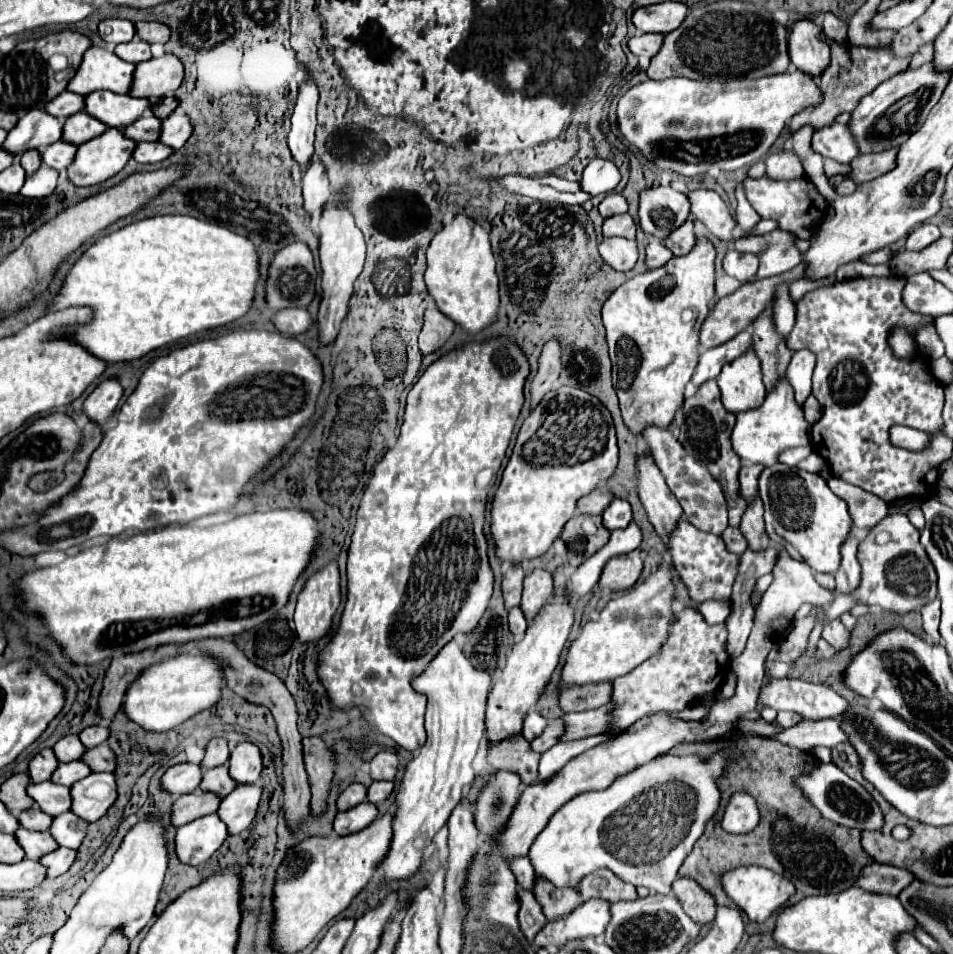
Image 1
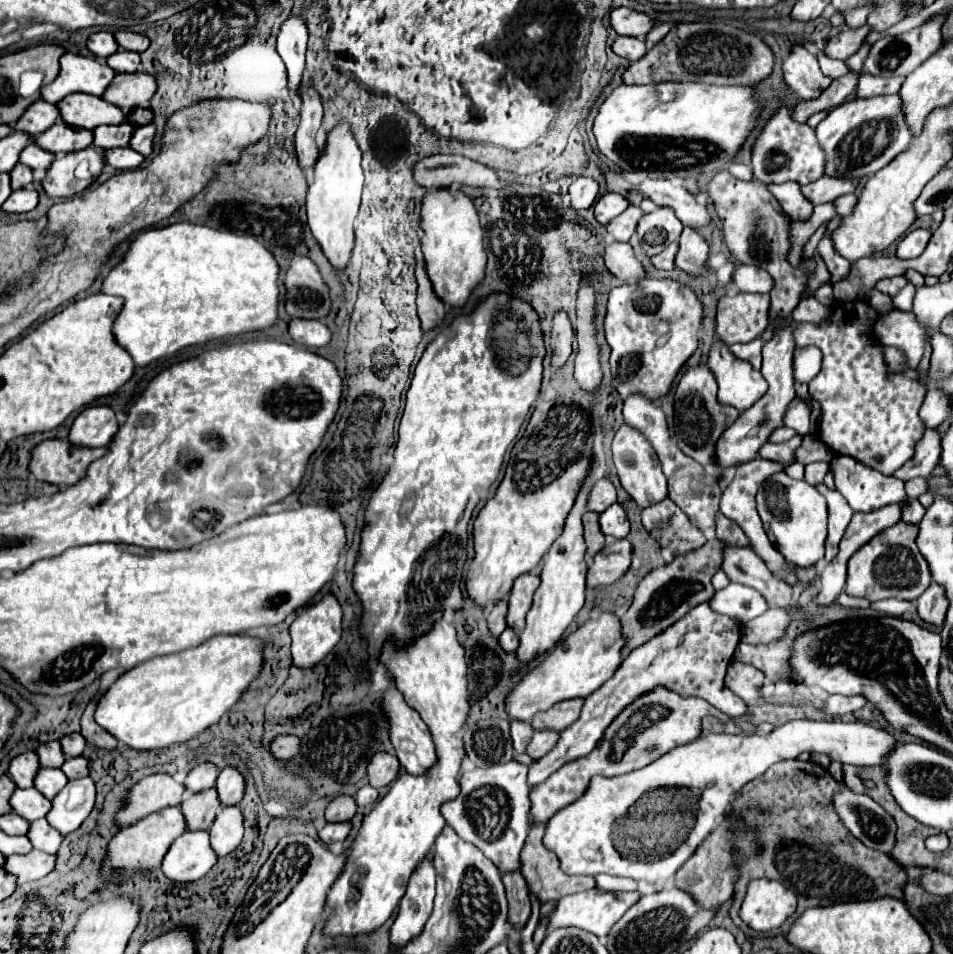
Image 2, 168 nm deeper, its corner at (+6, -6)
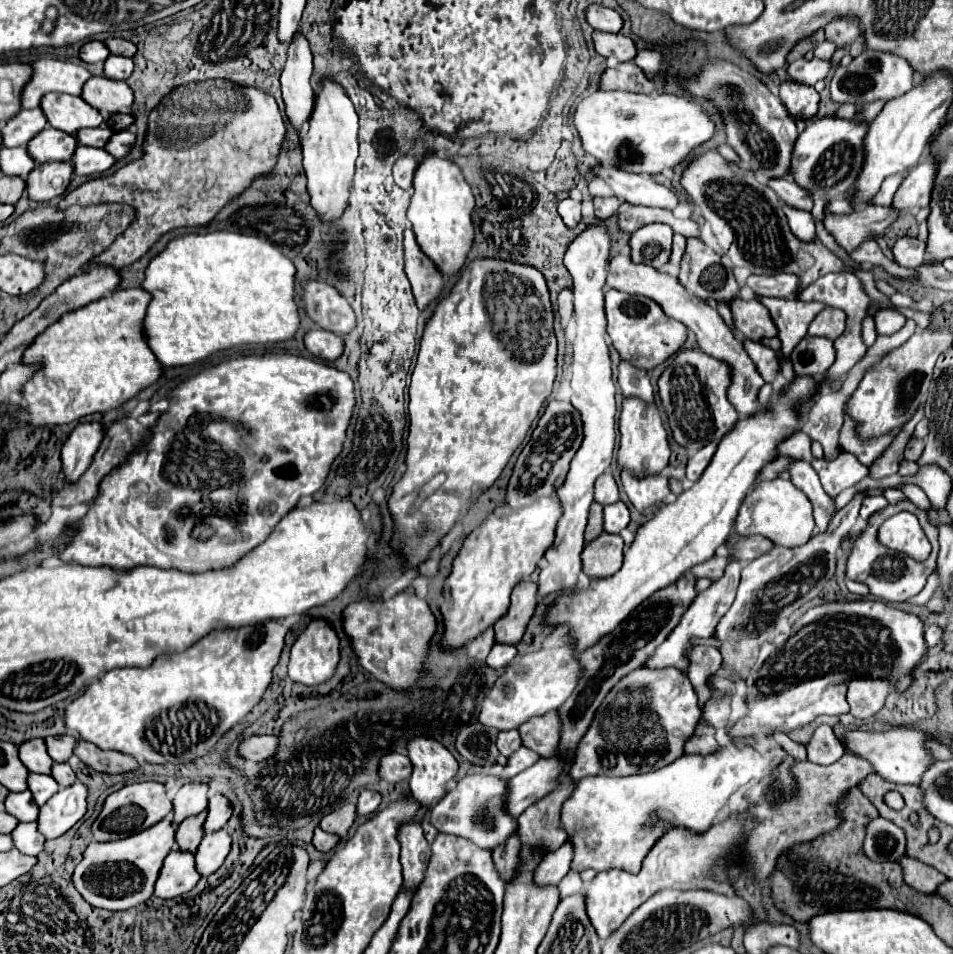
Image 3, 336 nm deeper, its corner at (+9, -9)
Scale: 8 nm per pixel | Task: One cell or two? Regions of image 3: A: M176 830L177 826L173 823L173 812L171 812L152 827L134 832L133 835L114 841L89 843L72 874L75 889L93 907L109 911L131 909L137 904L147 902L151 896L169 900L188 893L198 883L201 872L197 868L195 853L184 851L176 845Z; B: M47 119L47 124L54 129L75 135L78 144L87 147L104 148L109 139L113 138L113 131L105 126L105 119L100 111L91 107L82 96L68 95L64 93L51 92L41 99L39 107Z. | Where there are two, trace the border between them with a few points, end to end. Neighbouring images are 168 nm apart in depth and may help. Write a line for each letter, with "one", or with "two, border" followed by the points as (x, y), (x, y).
A: two, border (175, 844), (163, 858), (154, 883), (153, 895)
B: two, border (103, 125), (81, 128), (75, 134)

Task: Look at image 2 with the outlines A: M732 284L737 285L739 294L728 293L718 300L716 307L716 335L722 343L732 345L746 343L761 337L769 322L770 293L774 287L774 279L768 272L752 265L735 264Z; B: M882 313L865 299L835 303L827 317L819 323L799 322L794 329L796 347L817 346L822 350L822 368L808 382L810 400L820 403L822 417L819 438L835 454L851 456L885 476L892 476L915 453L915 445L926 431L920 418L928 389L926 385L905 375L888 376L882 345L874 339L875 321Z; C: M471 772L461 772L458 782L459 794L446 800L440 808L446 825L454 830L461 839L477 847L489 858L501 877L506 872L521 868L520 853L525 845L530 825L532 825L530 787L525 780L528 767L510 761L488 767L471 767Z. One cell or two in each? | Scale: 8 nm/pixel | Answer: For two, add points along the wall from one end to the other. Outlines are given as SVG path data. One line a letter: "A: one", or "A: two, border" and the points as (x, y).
A: two, border (741, 292), (755, 292), (769, 294)
B: one
C: one

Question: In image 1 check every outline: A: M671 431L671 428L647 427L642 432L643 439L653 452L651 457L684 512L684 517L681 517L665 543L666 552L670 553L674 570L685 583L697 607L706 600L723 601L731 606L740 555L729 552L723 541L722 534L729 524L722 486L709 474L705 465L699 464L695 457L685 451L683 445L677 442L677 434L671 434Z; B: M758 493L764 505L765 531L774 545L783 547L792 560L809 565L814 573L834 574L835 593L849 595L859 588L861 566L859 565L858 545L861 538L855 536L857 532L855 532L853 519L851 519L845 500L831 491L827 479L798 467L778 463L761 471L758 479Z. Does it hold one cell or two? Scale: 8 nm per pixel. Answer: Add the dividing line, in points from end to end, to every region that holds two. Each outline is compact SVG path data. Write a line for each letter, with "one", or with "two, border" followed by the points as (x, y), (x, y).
A: two, border (684, 516), (696, 528), (721, 535)
B: two, border (854, 532), (847, 537), (841, 546), (841, 560), (834, 575)

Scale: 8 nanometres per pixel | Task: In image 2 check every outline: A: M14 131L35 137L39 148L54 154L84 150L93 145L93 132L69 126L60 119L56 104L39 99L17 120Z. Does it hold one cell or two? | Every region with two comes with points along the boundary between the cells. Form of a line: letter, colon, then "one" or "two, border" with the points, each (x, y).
A: two, border (59, 119), (47, 128), (35, 137)

